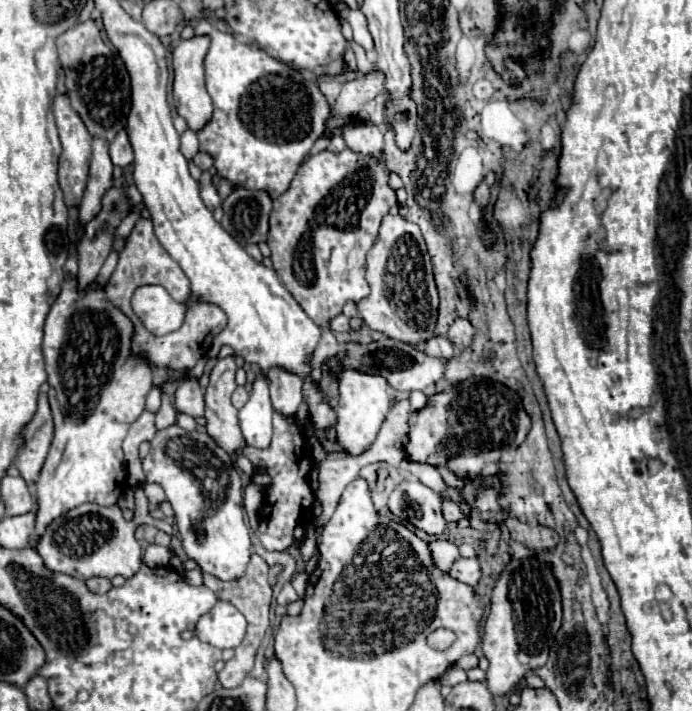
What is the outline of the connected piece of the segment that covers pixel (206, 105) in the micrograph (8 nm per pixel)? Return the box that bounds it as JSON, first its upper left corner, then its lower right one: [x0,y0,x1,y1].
[173,37,213,131]

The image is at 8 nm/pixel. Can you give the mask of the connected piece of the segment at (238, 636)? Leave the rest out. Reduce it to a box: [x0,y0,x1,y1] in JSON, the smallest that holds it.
[195,601,245,649]

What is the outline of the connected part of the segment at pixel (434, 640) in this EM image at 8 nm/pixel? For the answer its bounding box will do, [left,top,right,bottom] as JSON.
[427,628,456,651]

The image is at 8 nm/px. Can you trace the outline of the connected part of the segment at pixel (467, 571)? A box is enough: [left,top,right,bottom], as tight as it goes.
[447,557,481,587]

